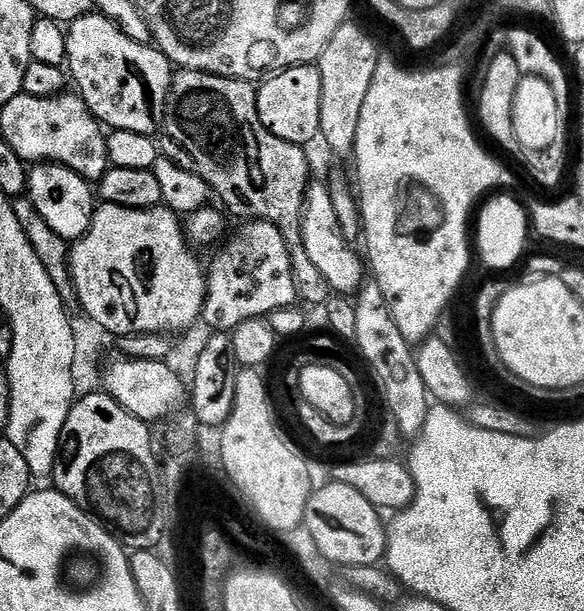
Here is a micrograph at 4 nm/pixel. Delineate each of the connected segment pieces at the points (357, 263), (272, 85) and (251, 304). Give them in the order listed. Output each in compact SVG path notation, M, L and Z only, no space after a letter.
M309 183L304 194L304 213L302 214L302 246L306 246L306 254L315 268L326 278L329 289L333 293L351 297L360 291L360 285L366 279L366 264L355 252L353 245L342 234L342 226L338 226L338 213L334 210L334 202L330 199L331 189L327 183Z
M297 64L283 72L269 75L259 85L256 93L256 109L262 126L278 138L291 144L308 146L312 139L320 136L322 118L322 78L316 64Z
M249 220L241 225L219 245L220 253L206 268L208 292L202 320L212 327L213 333L231 334L242 322L267 318L274 310L293 307L298 300L294 266L282 230L265 220Z

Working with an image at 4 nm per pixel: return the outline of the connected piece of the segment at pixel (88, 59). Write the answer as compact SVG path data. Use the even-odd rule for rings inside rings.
M89 14L78 18L67 25L66 35L68 37L66 42L67 75L71 83L72 80L76 83L75 91L80 99L86 102L93 116L112 132L130 130L130 134L146 134L155 137L159 133L160 123L164 121L164 107L174 71L172 61L166 59L164 53L151 43L139 44L134 42L134 38L126 38L126 34L122 34L122 30L114 26L114 22L110 22L99 14Z

